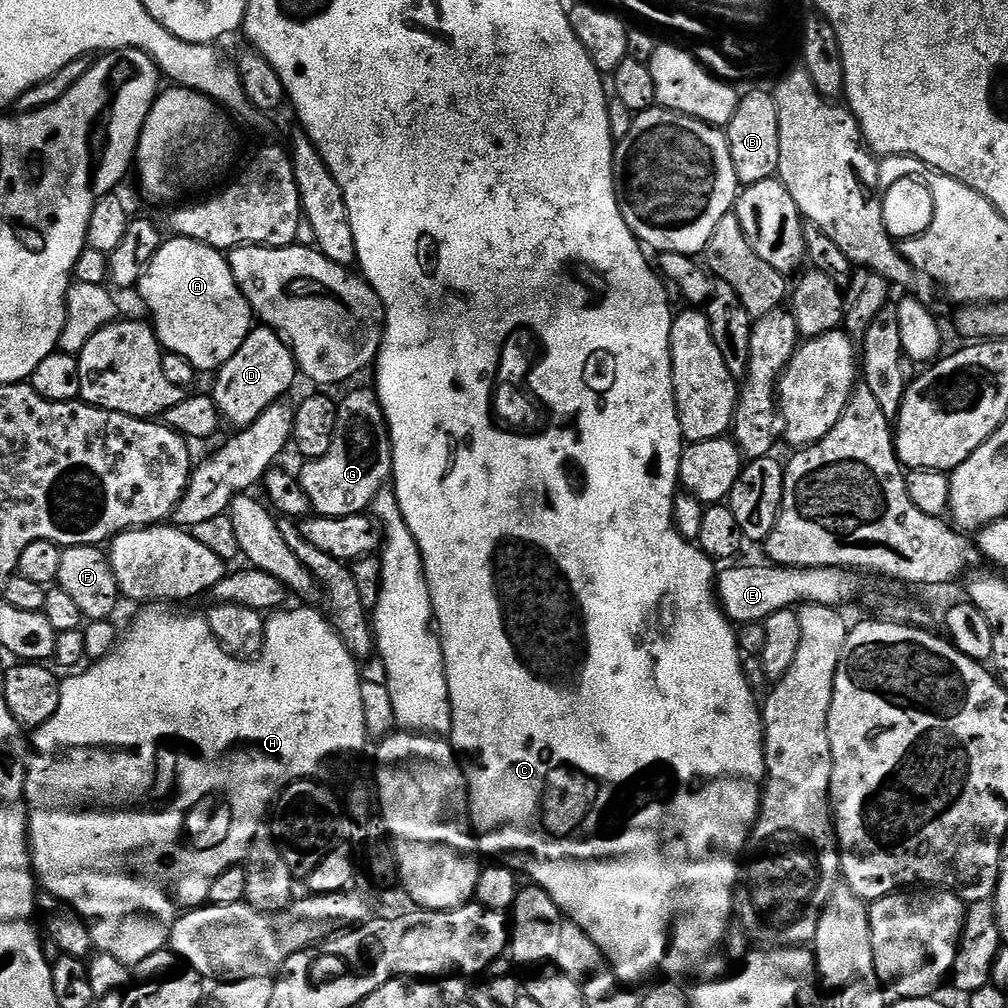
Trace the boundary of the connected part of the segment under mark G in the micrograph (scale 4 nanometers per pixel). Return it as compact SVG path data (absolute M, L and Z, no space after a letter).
M371 387L368 388L356 388L344 401L341 399L337 403L338 422L334 426L334 442L330 442L330 450L326 450L322 458L307 461L303 465L305 468L298 472L300 485L302 490L306 490L306 498L310 498L313 513L367 513L372 499L389 483L392 475L392 435L388 433L388 422L384 418L379 395Z

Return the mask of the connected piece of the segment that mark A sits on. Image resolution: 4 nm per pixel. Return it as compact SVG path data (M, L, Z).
M168 238L163 241L154 254L150 266L142 274L138 285L138 293L148 307L151 323L156 330L156 337L167 351L182 354L186 362L196 367L197 373L215 373L234 354L238 354L238 346L246 342L246 338L254 327L254 313L242 290L236 285L234 274L228 265L227 255L219 248L212 248L197 240Z

